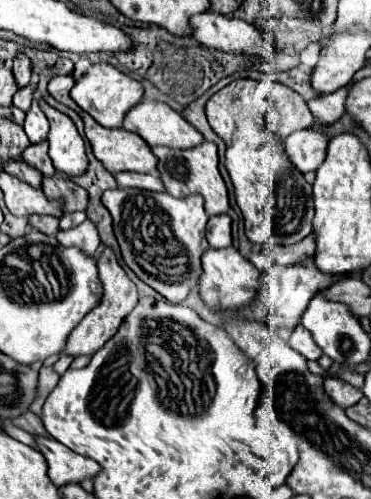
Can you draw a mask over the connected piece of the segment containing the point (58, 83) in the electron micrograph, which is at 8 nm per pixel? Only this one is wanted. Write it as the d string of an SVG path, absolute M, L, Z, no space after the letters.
M72 75L54 77L54 79L48 83L48 93L50 93L52 97L56 97L60 103L64 103L64 105L68 105L70 109L74 109L76 103L74 103L72 97L70 97L70 89L72 89L72 87L74 87Z

